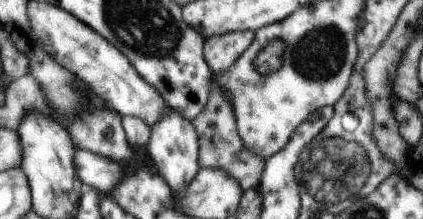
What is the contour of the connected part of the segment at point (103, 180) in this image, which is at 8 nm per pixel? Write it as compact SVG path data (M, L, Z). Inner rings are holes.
M78 151L76 164L83 185L96 187L95 190L102 191L102 193L112 191L112 185L118 183L118 179L122 179L124 175L122 165L118 167L118 163L112 163L88 151Z

